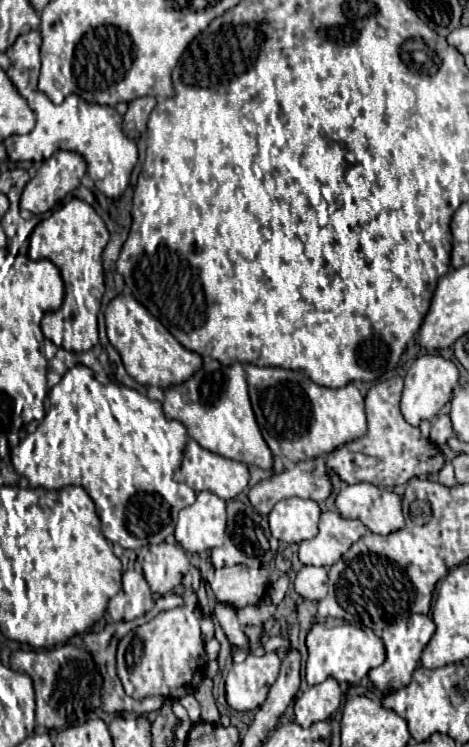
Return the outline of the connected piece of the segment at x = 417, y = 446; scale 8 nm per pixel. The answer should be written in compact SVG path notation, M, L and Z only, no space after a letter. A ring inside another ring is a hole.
M394 376L386 382L374 384L366 394L366 416L368 432L366 436L344 444L342 448L328 454L326 462L332 474L340 476L346 484L368 482L380 486L382 490L406 484L414 476L426 476L438 472L444 466L444 456L436 444L420 434L420 428L410 426L400 414L400 394L402 376Z

